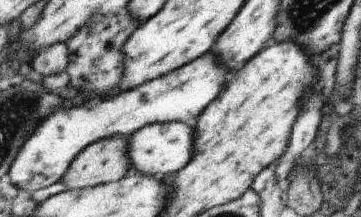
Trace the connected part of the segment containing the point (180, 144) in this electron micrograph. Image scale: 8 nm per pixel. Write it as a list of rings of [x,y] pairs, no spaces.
[[[180,121],[156,123],[145,126],[131,136],[130,153],[131,170],[157,179],[164,179],[172,173],[180,172],[195,154],[194,124],[189,125]]]

